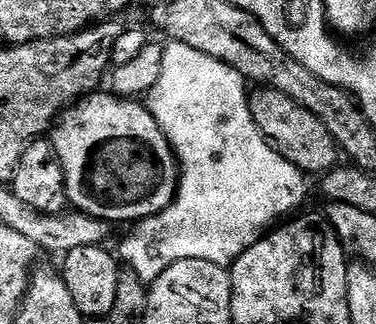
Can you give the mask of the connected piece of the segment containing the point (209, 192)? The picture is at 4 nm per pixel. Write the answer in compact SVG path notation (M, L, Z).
M168 43L163 49L161 78L149 94L149 107L157 126L175 150L179 166L179 188L175 201L165 211L134 225L135 233L117 248L120 261L151 285L161 278L169 266L182 260L204 260L230 266L260 234L266 233L276 223L278 216L290 217L294 208L303 204L307 196L308 177L294 168L261 134L253 122L249 84L237 70L188 44Z

